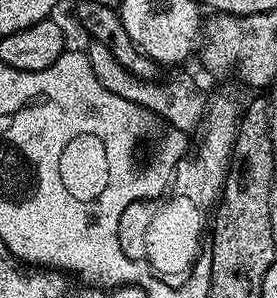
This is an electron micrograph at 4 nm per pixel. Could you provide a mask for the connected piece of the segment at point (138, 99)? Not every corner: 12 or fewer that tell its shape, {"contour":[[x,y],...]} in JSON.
{"contour":[[105,44],[86,53],[98,84],[171,129],[195,131],[206,97],[188,78],[148,81]]}

